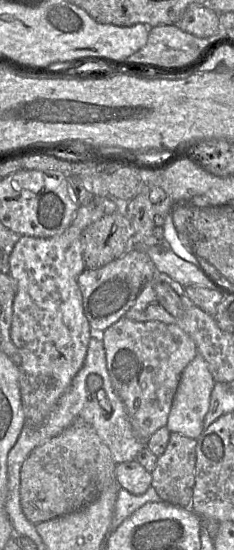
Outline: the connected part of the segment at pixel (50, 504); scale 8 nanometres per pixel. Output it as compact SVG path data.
M77 418L61 434L36 447L20 471L20 503L25 517L34 525L75 512L91 504L112 483L117 482L109 448L94 428Z

